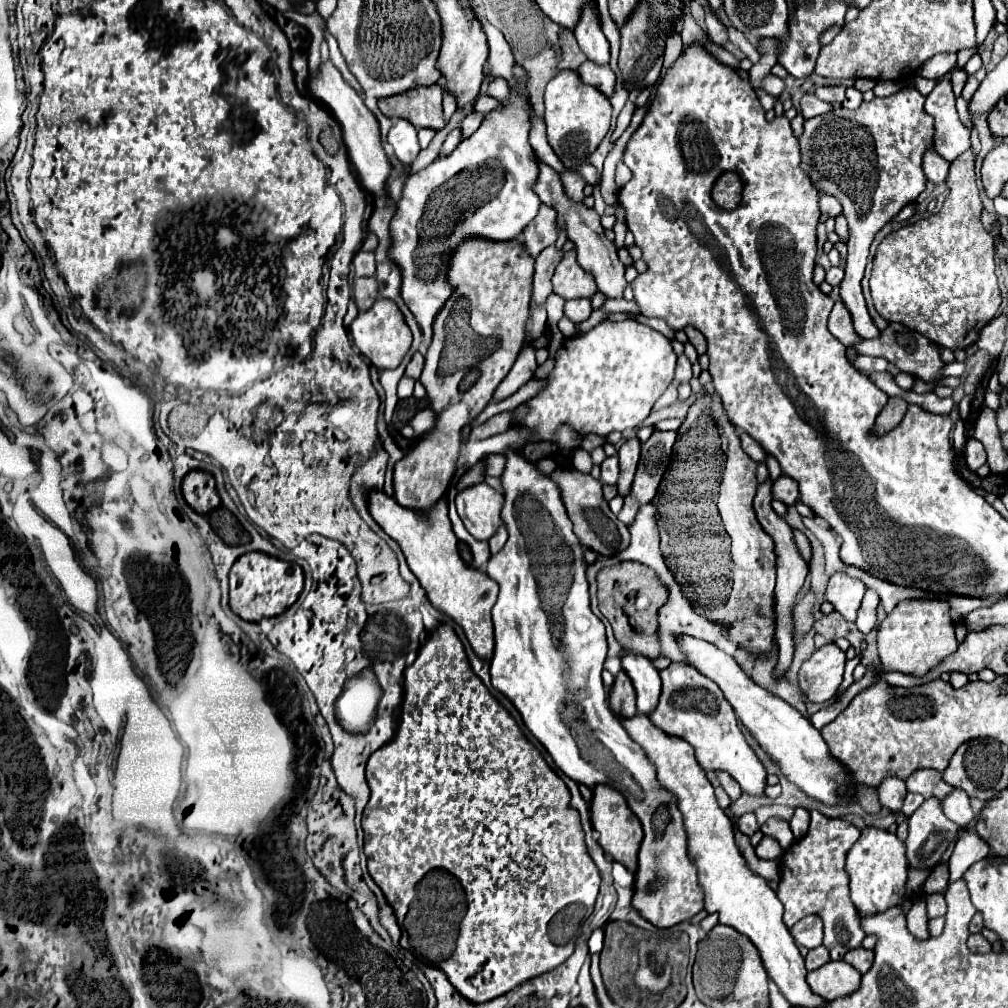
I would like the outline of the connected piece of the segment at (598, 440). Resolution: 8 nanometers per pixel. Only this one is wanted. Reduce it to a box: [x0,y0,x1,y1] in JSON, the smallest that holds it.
[581,433,606,452]

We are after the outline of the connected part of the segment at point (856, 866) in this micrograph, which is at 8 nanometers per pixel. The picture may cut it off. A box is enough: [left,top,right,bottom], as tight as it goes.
[847,827,907,917]

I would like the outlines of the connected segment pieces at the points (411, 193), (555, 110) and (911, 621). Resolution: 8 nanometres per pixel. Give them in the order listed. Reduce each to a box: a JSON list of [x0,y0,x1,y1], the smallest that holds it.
[[387,89,541,347],[545,71,611,201],[877,599,957,677]]

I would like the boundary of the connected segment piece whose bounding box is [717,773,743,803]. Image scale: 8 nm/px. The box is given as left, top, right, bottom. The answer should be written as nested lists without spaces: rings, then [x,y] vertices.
[[[717,773],[717,777],[719,777],[719,781],[721,781],[721,787],[723,787],[723,789],[725,789],[725,793],[729,795],[731,803],[733,803],[733,801],[737,801],[737,799],[739,799],[739,795],[743,793],[743,791],[741,791],[741,787],[737,785],[737,781],[735,781],[731,775],[727,775],[727,773]]]

